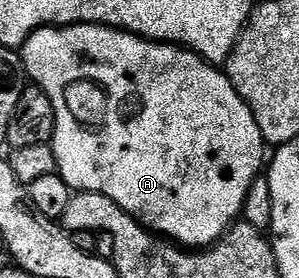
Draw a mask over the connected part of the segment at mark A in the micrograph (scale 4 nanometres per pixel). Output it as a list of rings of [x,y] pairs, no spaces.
[[[71,23],[68,27],[40,27],[27,37],[27,41],[19,48],[21,60],[25,63],[25,74],[36,86],[41,87],[55,109],[55,133],[52,149],[57,162],[57,174],[74,193],[90,191],[103,193],[103,197],[111,197],[115,205],[119,205],[138,223],[148,227],[150,231],[186,248],[208,249],[242,218],[241,210],[247,197],[247,189],[263,171],[267,159],[267,144],[251,109],[239,97],[235,85],[231,85],[229,76],[220,66],[208,63],[193,51],[186,51],[171,43],[155,43],[123,31],[120,27],[105,27],[101,23]]]

